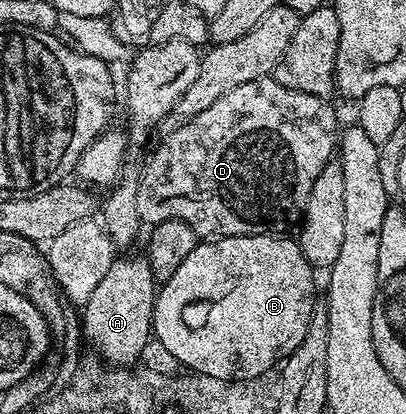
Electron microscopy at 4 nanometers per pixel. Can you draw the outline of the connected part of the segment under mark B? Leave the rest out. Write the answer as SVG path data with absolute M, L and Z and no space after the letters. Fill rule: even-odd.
M285 234L222 236L198 242L195 250L191 250L191 254L187 254L187 259L179 266L179 270L175 270L175 275L166 284L160 285L157 300L153 304L152 335L156 340L167 346L167 350L178 359L182 369L188 370L190 373L210 375L211 378L227 381L254 380L257 377L272 373L284 361L286 356L293 353L295 346L299 346L299 342L303 342L303 334L307 334L307 326L311 322L313 302L318 295L317 284L313 281L315 270L307 262L307 258L303 258L300 243L296 239L288 240L287 237L288 235Z

